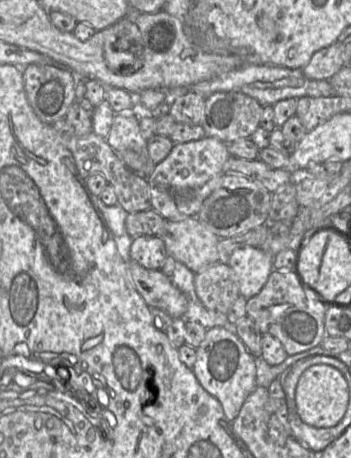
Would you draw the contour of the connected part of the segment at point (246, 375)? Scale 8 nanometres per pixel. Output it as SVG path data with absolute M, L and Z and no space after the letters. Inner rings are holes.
M216 326L208 328L203 341L196 348L192 369L201 386L222 405L226 418L233 421L246 398L257 387L255 357L248 351L236 333Z

